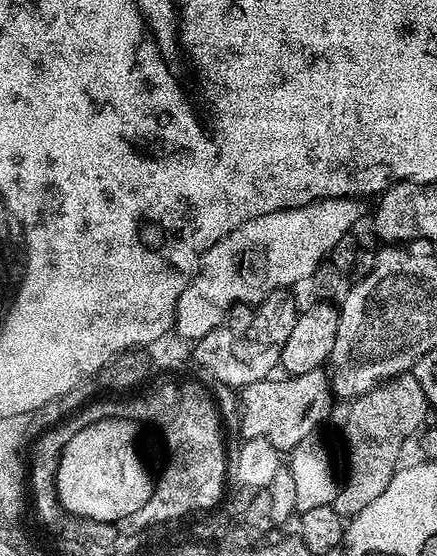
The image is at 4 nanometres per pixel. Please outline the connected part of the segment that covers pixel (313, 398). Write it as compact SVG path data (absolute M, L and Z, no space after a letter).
M320 368L284 379L269 377L239 390L240 395L240 431L244 439L266 439L281 453L290 453L302 441L311 438L315 431L330 415L334 399L331 394L331 382L327 372Z

